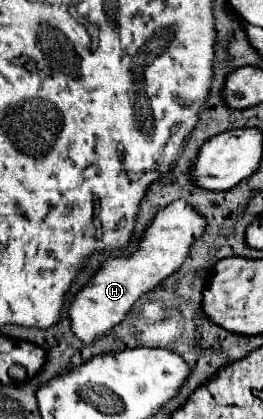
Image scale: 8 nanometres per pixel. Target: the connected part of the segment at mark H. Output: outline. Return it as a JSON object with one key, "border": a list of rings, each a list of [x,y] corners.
{"border":[[[174,201],[166,209],[158,211],[154,223],[146,229],[138,249],[126,259],[106,259],[94,281],[76,295],[70,305],[74,335],[84,345],[90,345],[94,343],[94,339],[104,337],[110,329],[120,325],[142,295],[156,289],[164,279],[168,279],[182,267],[204,229],[206,217],[186,201]]]}

